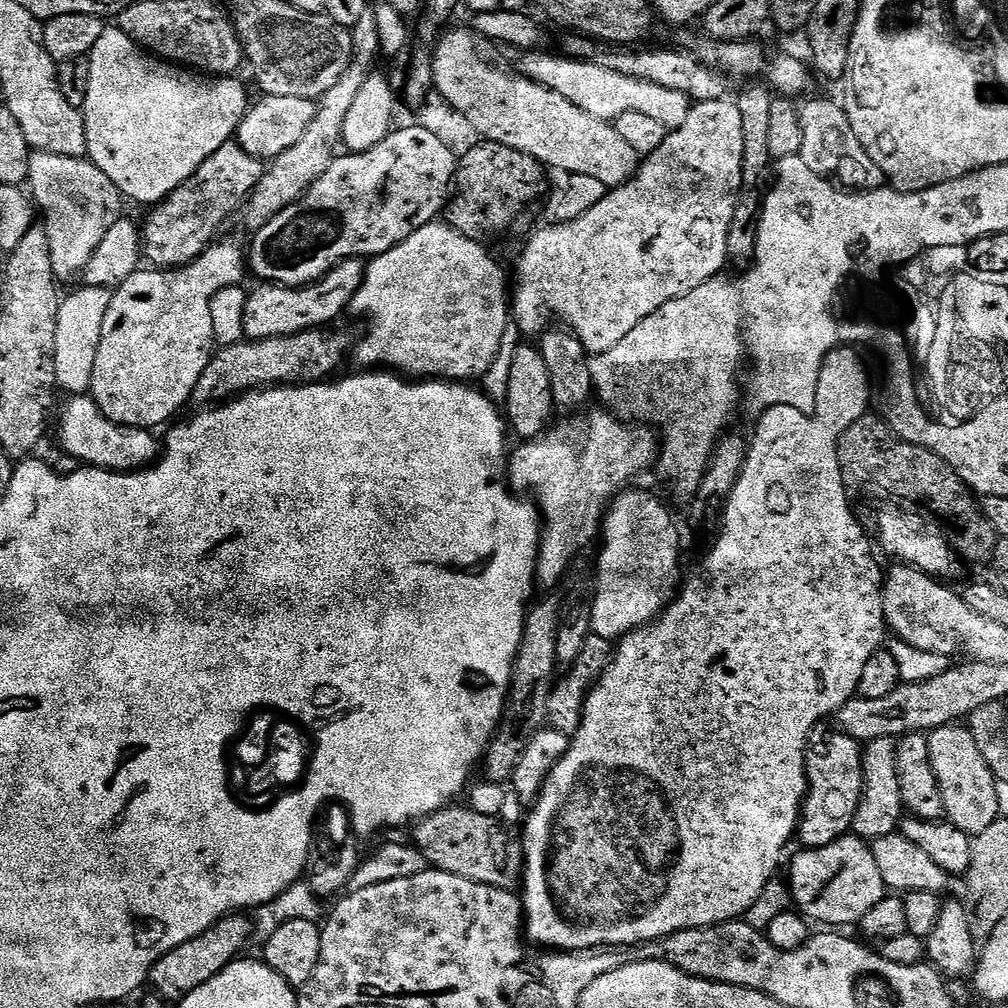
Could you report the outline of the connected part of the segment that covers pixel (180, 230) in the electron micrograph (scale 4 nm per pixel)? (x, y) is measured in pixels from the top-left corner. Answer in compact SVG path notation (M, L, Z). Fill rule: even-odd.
M235 142L224 144L202 166L198 166L196 173L182 186L173 190L171 196L161 200L151 209L148 221L142 224L142 252L145 257L153 260L155 267L160 270L179 270L186 264L192 264L198 257L204 255L205 250L213 243L216 231L235 214L245 207L249 196L255 192L258 182L266 171L265 161L254 158L242 150L242 146Z

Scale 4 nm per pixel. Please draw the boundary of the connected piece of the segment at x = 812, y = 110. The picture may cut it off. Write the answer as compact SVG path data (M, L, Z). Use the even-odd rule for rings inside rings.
M812 100L800 108L802 122L802 150L800 157L810 170L814 170L825 178L837 178L839 183L852 190L871 190L885 187L884 172L866 154L862 142L854 134L854 126L850 126L850 118L843 107L832 100Z

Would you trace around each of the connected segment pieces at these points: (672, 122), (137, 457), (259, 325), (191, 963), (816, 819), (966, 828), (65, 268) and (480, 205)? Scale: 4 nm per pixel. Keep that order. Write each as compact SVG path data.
M524 50L519 53L519 75L554 90L554 94L562 94L566 102L574 102L578 110L586 110L586 114L594 118L615 122L622 118L622 114L647 114L671 130L682 126L690 114L693 101L678 90L666 90L666 86L654 86L654 82L642 82L638 78L618 74L604 62L596 64L592 60L573 60L563 54L551 56L548 52L540 51Z
M76 394L71 397L72 400L64 408L64 417L60 420L60 448L66 454L70 454L74 459L80 461L81 465L89 468L105 468L108 472L139 472L140 469L155 465L156 461L160 459L162 455L162 444L158 439L156 441L157 433L147 428L135 428L134 426L126 426L125 424L115 424L110 418L106 418L106 414L102 414L102 410L92 401L91 395L88 394Z
M363 259L344 260L324 275L324 279L305 288L283 288L281 284L261 283L248 292L246 318L242 318L245 337L265 340L268 336L293 336L299 332L323 329L331 320L349 311L354 294L364 281L366 264Z
M244 914L223 916L218 922L214 922L214 926L210 926L210 930L198 934L198 938L166 953L148 973L151 991L165 1002L179 1002L194 994L198 986L210 982L210 978L218 975L243 953L240 951L247 946L248 939L253 939L254 924L246 917Z
M818 726L808 735L808 797L798 829L801 845L821 848L849 835L852 820L864 798L864 748L844 732Z
M959 723L947 724L927 733L927 737L930 764L934 766L934 778L938 778L938 790L942 790L947 823L975 838L1001 818L996 775L986 766L971 728Z
M33 151L27 191L35 207L48 219L46 235L52 261L61 281L79 277L108 236L108 231L122 218L120 192L91 159Z
M484 140L474 146L474 150L459 157L454 195L446 208L447 223L460 232L485 232L488 236L496 236L519 218L523 204L543 194L544 175L544 165L530 154L522 154L522 150L512 150L510 146Z

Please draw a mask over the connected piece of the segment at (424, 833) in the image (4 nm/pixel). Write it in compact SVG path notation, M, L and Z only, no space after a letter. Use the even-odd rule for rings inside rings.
M445 806L425 816L415 825L414 846L437 872L458 874L458 878L470 878L470 882L482 882L486 886L498 886L509 890L521 883L524 872L524 845L497 817L487 817L477 808Z

